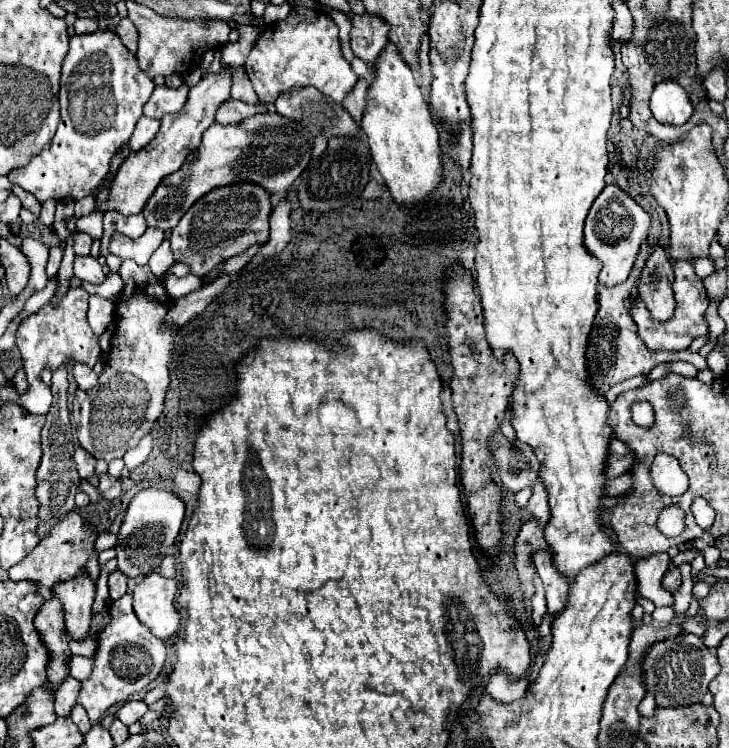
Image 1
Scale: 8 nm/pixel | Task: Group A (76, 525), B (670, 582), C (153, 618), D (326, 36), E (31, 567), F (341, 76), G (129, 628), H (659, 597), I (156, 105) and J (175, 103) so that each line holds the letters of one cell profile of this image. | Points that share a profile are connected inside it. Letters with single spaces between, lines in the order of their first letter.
A E
B
C
D F
G
H
I J

